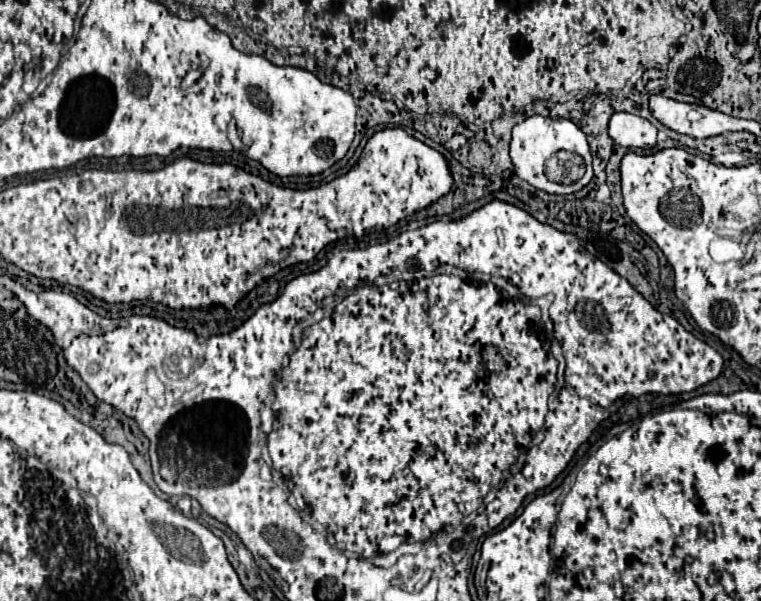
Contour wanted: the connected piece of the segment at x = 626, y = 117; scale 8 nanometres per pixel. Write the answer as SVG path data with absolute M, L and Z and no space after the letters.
M613 113L609 121L609 135L615 143L627 149L651 151L657 145L657 127L631 113Z

